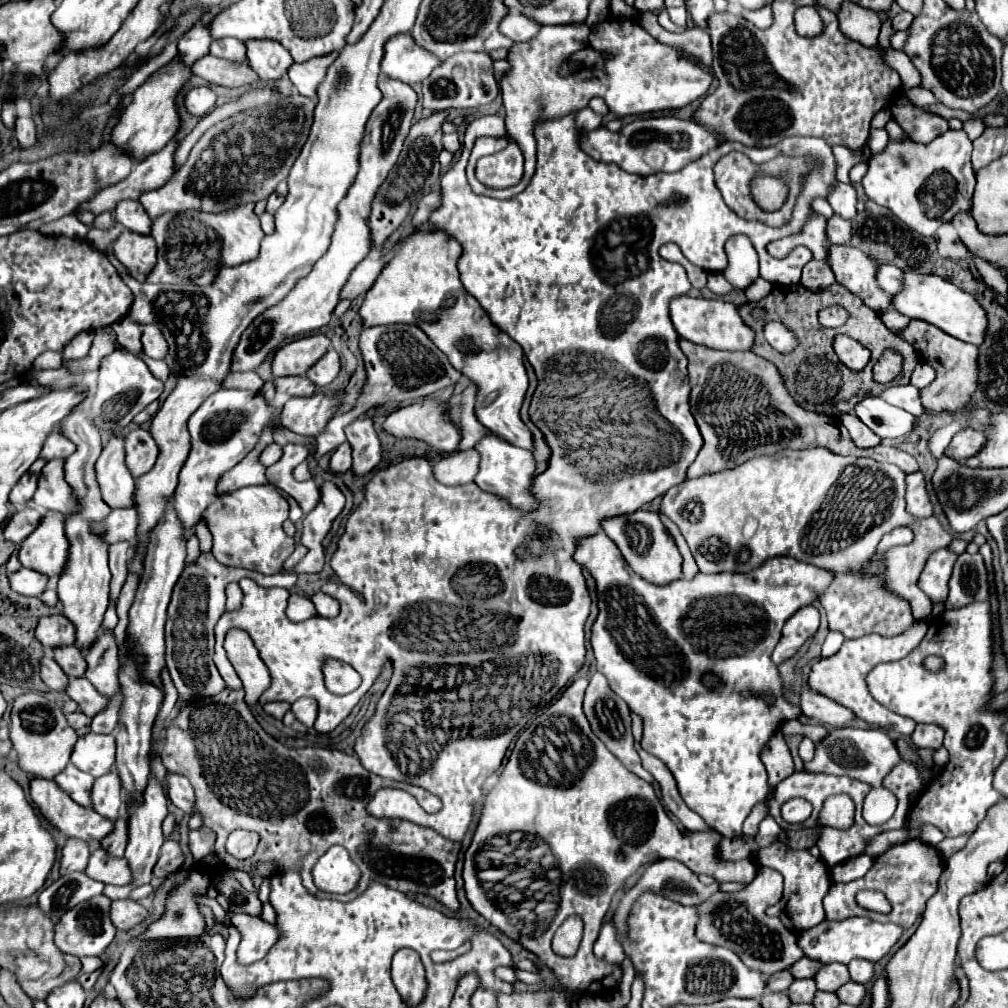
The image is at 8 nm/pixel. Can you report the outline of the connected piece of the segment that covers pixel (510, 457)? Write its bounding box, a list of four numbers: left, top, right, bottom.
[474,436,538,514]

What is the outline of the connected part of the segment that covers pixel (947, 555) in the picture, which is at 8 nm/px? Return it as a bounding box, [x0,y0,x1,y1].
[918,548,958,602]

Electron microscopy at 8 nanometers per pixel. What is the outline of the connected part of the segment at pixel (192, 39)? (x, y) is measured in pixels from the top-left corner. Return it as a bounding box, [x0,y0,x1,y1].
[178,24,212,66]

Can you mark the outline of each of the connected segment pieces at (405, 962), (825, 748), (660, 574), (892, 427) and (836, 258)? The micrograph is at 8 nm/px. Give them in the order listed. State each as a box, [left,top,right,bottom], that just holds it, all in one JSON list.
[[391,948,428,1007],[812,728,900,784],[600,510,682,584],[856,398,914,438],[828,246,892,314]]

